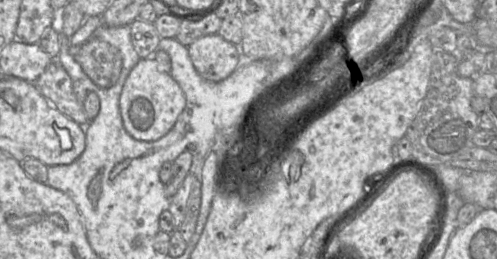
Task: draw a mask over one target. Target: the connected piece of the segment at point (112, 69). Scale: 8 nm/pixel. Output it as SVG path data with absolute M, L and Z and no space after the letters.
M91 36L74 57L97 86L107 89L116 84L123 64L117 47Z

